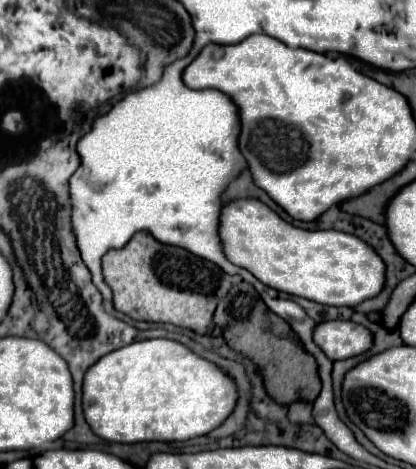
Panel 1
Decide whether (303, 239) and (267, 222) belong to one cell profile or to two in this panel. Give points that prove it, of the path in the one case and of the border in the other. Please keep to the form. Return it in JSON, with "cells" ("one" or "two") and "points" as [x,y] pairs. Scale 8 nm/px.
{"cells":"one","points":[[286,229]]}

